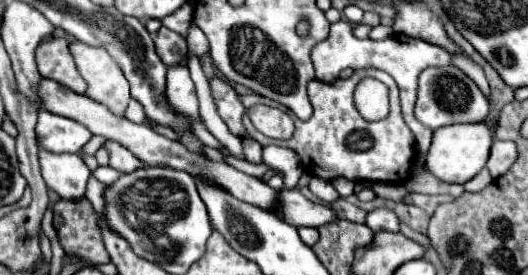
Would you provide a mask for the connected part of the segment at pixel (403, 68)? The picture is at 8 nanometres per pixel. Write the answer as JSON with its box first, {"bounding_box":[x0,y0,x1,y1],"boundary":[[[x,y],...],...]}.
{"bounding_box":[311,21,451,159],"boundary":[[[337,21],[331,25],[331,33],[325,41],[317,43],[317,47],[311,51],[311,59],[315,65],[315,73],[319,81],[325,83],[333,83],[339,73],[347,67],[351,69],[361,69],[361,67],[377,67],[387,71],[395,83],[399,85],[399,95],[401,95],[401,109],[403,109],[403,119],[407,123],[407,127],[413,131],[415,139],[417,139],[417,147],[421,153],[421,159],[425,159],[425,151],[429,149],[431,143],[431,135],[433,131],[429,131],[425,125],[421,125],[415,115],[413,115],[413,103],[417,97],[417,77],[423,69],[427,67],[437,67],[437,65],[449,65],[451,59],[447,55],[447,51],[443,51],[437,45],[429,45],[421,39],[413,39],[407,35],[391,35],[383,41],[373,41],[373,39],[357,39],[353,35],[353,25],[345,23],[345,21]]]}

